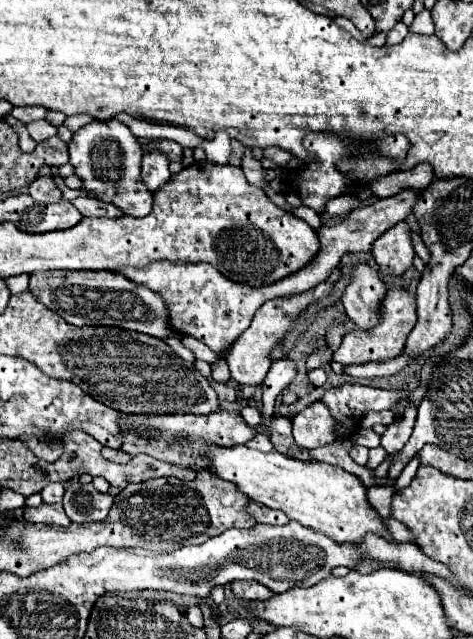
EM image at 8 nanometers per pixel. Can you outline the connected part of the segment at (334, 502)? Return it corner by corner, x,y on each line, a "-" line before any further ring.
207,445
207,459
213,465
213,473
225,481
237,483
237,487
253,501
271,509
283,511
289,519
329,535
335,543
359,543
365,533
383,535
393,539
383,519
367,501
367,489
357,475
347,473
339,465
331,463
303,463
289,459
279,451
263,453
239,447
215,447

